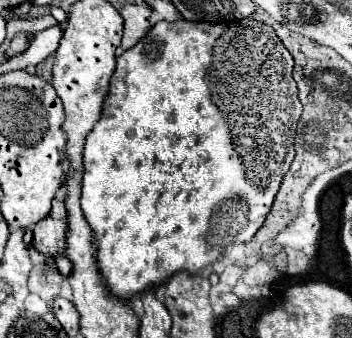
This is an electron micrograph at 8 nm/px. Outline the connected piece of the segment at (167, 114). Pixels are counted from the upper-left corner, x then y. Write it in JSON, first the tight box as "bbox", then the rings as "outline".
{"bbox":[81,17,301,299],"outline":[[[253,17],[229,23],[207,23],[207,21],[159,21],[153,25],[143,39],[131,49],[127,49],[121,57],[117,57],[117,69],[111,79],[109,95],[103,107],[103,115],[87,135],[83,163],[83,195],[81,195],[81,209],[95,231],[97,239],[97,263],[101,273],[105,275],[105,283],[109,285],[111,293],[119,299],[129,299],[145,289],[159,285],[161,281],[169,279],[173,273],[189,271],[199,273],[205,265],[221,259],[223,251],[231,245],[249,241],[257,229],[263,225],[273,197],[279,191],[283,175],[289,171],[293,161],[293,139],[295,127],[301,117],[301,103],[297,99],[297,85],[293,79],[293,57],[273,31],[273,27],[255,21]]]}

